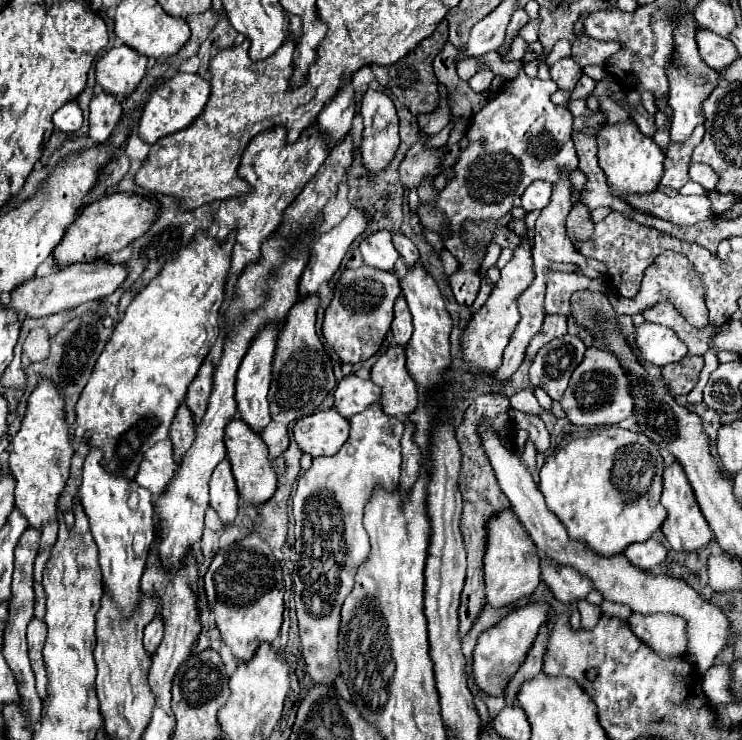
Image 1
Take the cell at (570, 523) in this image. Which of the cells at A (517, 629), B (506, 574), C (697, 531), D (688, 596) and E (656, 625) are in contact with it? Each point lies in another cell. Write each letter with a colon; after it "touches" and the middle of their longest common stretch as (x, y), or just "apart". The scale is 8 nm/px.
A: apart
B: apart
C: touches (660, 497)
D: touches (582, 541)
E: apart

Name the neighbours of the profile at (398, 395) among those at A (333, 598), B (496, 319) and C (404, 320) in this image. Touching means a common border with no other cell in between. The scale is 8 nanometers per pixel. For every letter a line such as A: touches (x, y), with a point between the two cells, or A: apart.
A: touches (389, 414)
B: apart
C: touches (398, 344)

